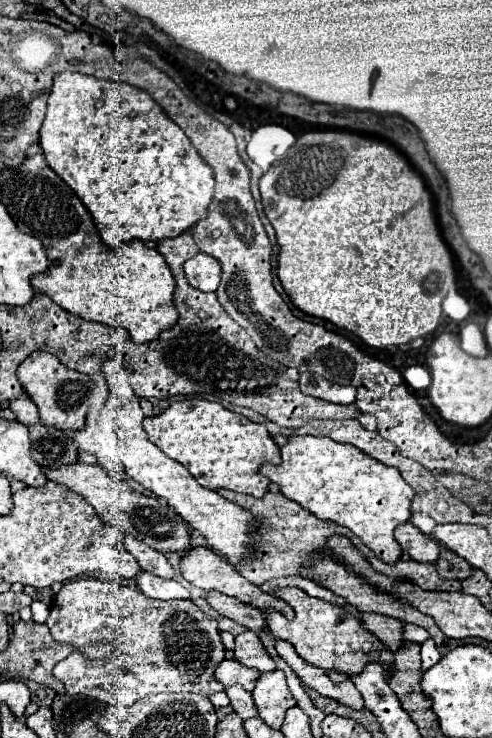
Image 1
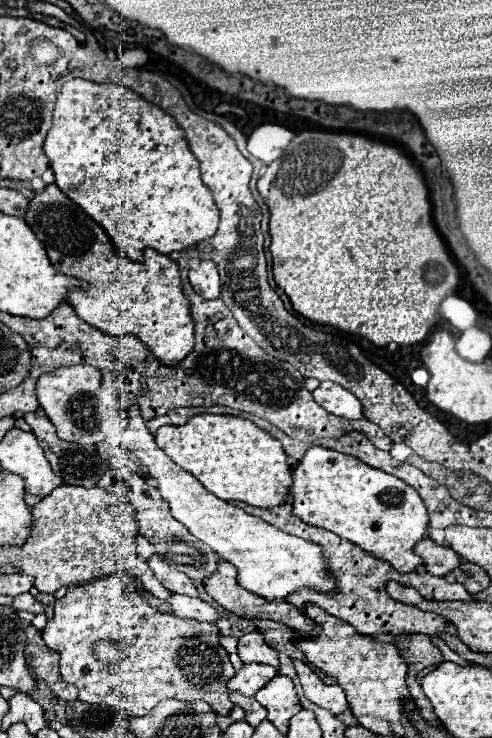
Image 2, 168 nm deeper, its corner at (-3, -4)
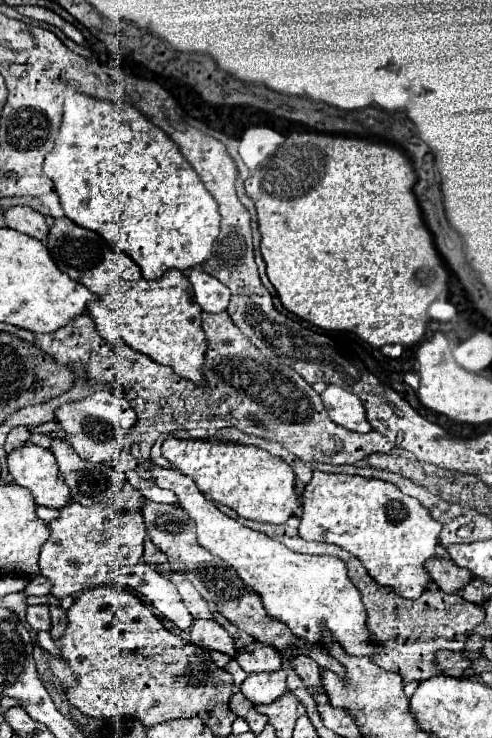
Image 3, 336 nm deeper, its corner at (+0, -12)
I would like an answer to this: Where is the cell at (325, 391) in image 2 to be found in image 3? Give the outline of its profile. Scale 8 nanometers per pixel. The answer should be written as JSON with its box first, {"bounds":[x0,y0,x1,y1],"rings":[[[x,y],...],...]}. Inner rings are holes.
{"bounds":[320,386,372,432],"rings":[[[328,386],[320,394],[320,398],[322,398],[324,408],[332,422],[338,422],[340,426],[354,430],[354,432],[370,432],[372,430],[366,420],[362,402],[348,390],[344,390],[340,386]]]}

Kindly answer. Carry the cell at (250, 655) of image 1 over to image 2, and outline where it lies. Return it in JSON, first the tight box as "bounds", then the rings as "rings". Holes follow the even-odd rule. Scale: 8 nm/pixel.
{"bounds":[237,630,279,668],"rings":[[[259,630],[249,632],[245,636],[239,638],[239,650],[237,650],[239,658],[243,660],[243,664],[253,664],[253,662],[261,662],[261,664],[271,664],[275,668],[279,668],[279,658],[277,658],[277,650],[271,648],[263,634]]]}

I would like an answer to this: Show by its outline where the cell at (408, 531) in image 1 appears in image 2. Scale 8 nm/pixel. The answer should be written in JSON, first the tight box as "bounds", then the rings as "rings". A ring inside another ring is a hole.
{"bounds":[415,538,461,576],"rings":[[[425,538],[415,546],[415,552],[423,558],[425,568],[435,576],[447,576],[461,564],[461,556],[457,556],[447,546],[435,544],[431,538]]]}

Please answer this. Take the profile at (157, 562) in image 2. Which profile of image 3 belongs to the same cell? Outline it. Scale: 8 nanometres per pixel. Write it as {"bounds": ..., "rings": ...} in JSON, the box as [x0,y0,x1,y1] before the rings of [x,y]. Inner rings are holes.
{"bounds":[168,572,212,618],"rings":[[[172,572],[168,580],[178,588],[178,592],[180,592],[180,596],[182,596],[186,608],[190,610],[190,614],[192,614],[194,618],[212,618],[212,612],[208,610],[206,600],[196,592],[196,588],[194,588],[180,572]]]}

